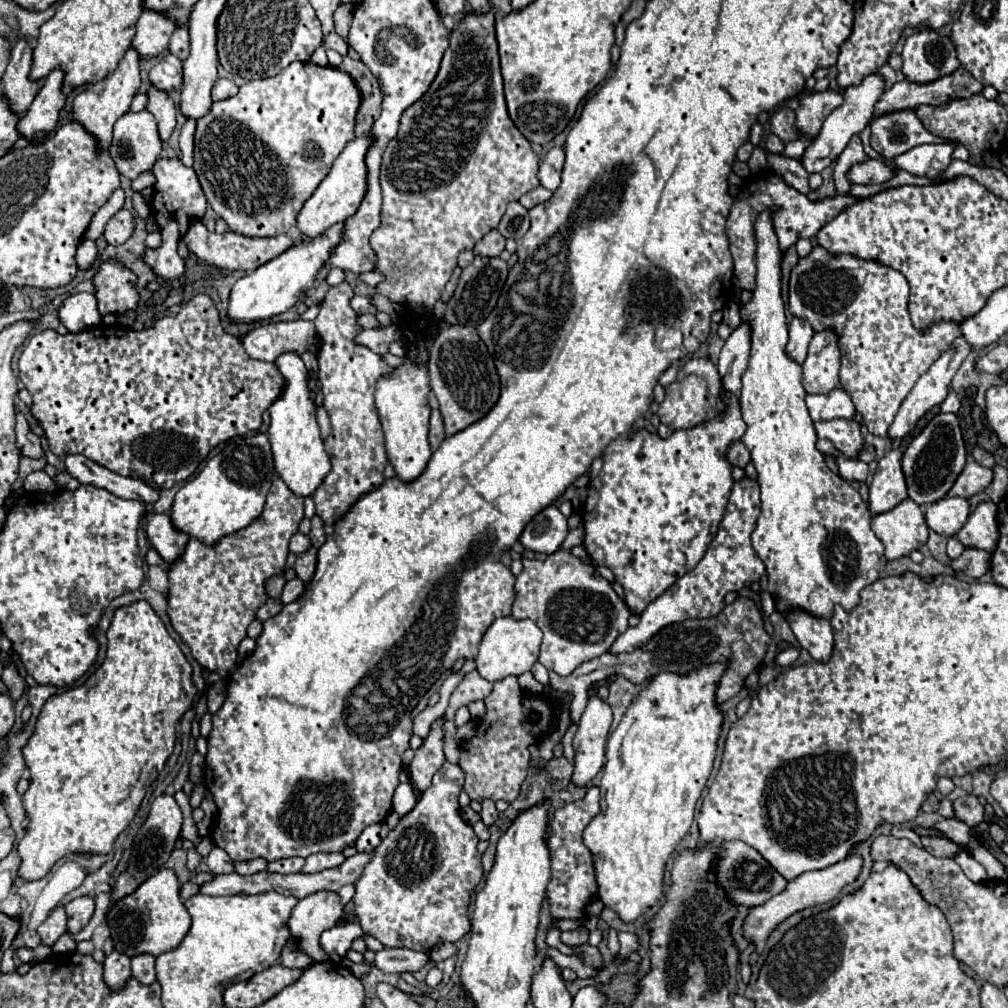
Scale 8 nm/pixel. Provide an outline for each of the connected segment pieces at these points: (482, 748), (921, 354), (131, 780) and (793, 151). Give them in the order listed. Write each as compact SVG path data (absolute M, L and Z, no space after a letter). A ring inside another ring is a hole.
M516 676L494 682L492 694L484 700L486 716L480 720L476 736L460 748L460 768L466 774L464 790L472 800L506 800L514 802L520 794L520 784L526 778L528 768L528 744L536 744L544 732L548 732L554 710L534 696L526 696Z
M814 246L812 252L806 258L800 258L800 262L792 268L788 288L788 310L792 312L792 316L808 320L814 332L836 332L838 348L842 354L840 388L850 394L856 410L862 414L864 426L876 436L888 436L888 428L900 404L914 388L916 380L952 344L952 340L960 336L960 322L940 320L928 324L926 328L914 328L908 312L910 286L902 272L896 272L894 268L888 268L880 262L866 262L848 254L832 256L820 246Z
M140 600L118 608L106 638L108 650L100 668L86 684L46 700L36 730L22 748L30 770L30 786L22 796L28 826L24 838L18 842L18 876L22 880L44 878L50 868L68 854L108 854L112 850L114 840L134 818L146 790L172 754L176 740L174 726L196 696L190 662L148 602Z
M802 136L802 138L794 140L794 142L788 142L786 148L784 148L784 152L782 152L782 156L788 156L788 158L796 160L796 158L800 158L804 154L804 150L808 148L808 144L810 144L808 136Z

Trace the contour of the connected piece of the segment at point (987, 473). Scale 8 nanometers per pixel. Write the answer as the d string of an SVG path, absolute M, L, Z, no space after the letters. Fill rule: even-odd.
M970 462L964 466L964 472L960 472L960 476L956 478L956 484L950 488L948 496L970 498L970 496L982 492L990 482L992 482L992 470L984 468L976 462Z

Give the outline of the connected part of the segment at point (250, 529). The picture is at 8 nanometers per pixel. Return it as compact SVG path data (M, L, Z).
M274 478L260 518L250 522L246 528L222 538L216 546L206 546L206 544L198 542L196 538L190 538L180 560L170 566L168 616L170 616L174 630L180 634L184 644L190 648L194 660L202 668L206 668L210 672L218 672L224 678L230 676L238 668L240 658L238 658L236 648L238 648L240 640L246 638L246 628L254 620L256 610L268 600L264 582L266 582L266 578L284 572L284 562L288 556L288 542L298 532L298 524L302 518L304 518L304 498L296 496L284 484L284 480Z

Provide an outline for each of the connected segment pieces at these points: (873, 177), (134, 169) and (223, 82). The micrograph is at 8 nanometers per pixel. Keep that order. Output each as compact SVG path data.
M872 158L852 166L848 172L848 180L852 184L882 184L882 182L888 182L892 176L894 176L892 166Z
M148 110L142 112L126 112L116 124L114 124L114 138L110 144L110 156L118 168L118 172L130 180L138 178L142 172L152 170L154 162L158 160L162 150L162 140L158 138L156 120Z
M220 78L220 80L214 84L214 88L212 88L212 100L230 98L230 96L234 96L236 92L238 92L238 86L236 86L232 80Z

